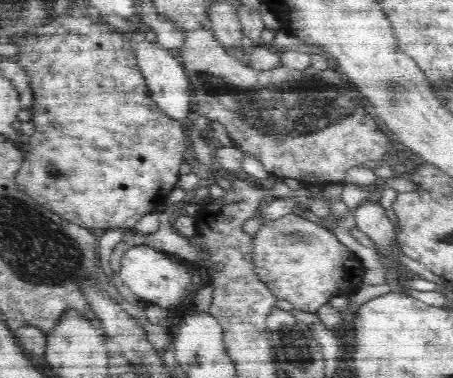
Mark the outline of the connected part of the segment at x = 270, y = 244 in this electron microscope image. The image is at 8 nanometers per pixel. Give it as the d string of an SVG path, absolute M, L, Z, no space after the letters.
M286 215L260 227L253 239L253 252L254 270L258 273L258 278L268 286L274 297L292 303L293 307L300 311L315 313L332 297L349 296L363 285L365 275L363 263L352 259L354 255L336 239L334 233L296 215Z

